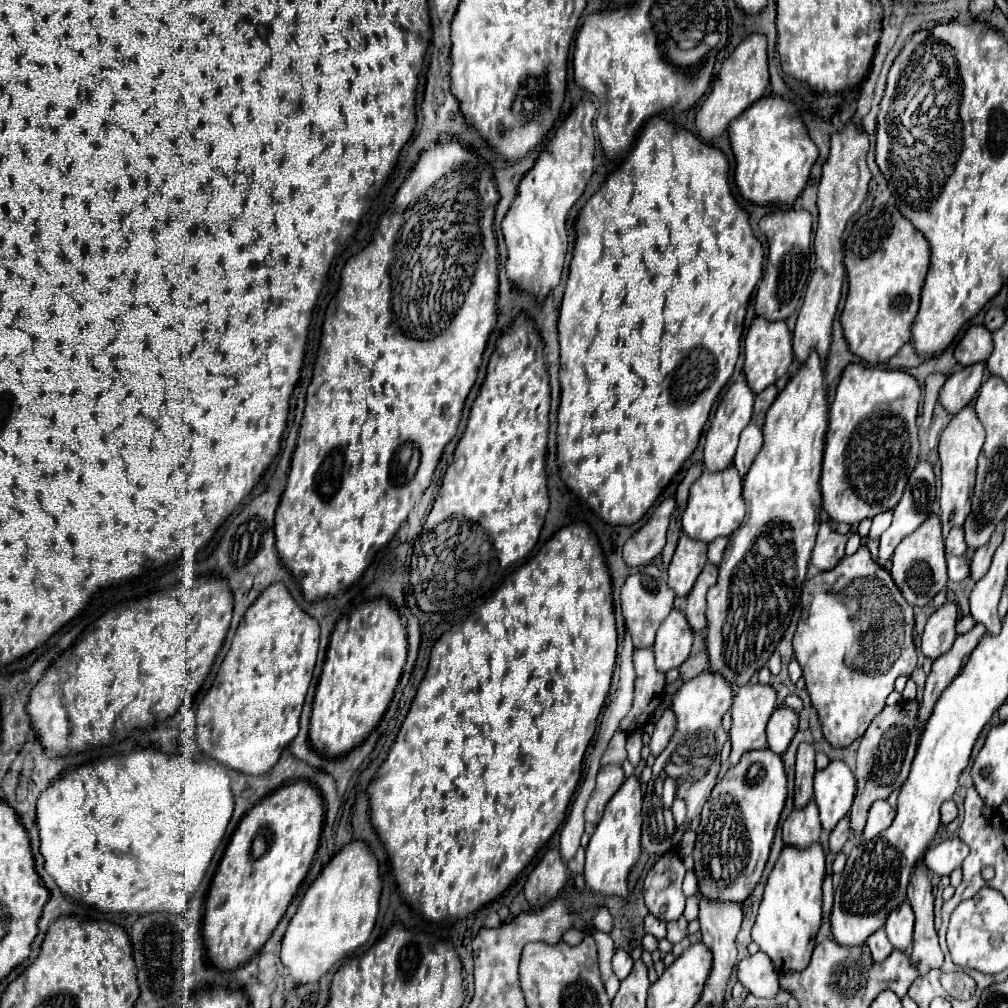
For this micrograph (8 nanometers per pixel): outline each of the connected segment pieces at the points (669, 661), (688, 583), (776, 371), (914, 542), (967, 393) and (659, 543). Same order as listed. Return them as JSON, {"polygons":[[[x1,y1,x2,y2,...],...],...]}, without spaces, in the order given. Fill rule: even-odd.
{"polygons":[[[674,608,668,618,660,624,656,632,656,642,652,646,658,672,666,674,672,668,680,668,682,662,690,656,690,648,692,628,688,626,686,616]],[[686,534,680,536,672,562,668,566,668,586,676,592,676,596,688,596,692,590,698,574,706,564,706,542,698,542,688,538]],[[754,318,748,336,746,336,746,362,744,362,744,374,746,374,746,382,750,384,752,392,758,394,762,392,766,386,774,384,780,376,784,376,794,360,792,354,792,336,788,332,786,322,778,320,778,322,768,322,764,318]],[[932,514,918,530,914,530,898,544,892,556,890,574,910,606,920,606,920,608,928,606,932,598,946,586,948,574,946,574,946,558,944,558,944,538,940,532,938,516]],[[972,364,948,376,938,394,938,402,942,404,942,408,954,416,958,410,970,404,982,386,982,376,984,364]],[[674,498,664,500,650,516,650,520,624,544,624,562,634,566,646,566,656,556,662,554,666,546,666,530,670,524,670,516,676,508]]]}

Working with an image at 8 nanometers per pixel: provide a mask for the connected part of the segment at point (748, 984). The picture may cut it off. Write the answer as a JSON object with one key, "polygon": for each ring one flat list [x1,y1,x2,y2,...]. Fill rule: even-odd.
{"polygon":[[756,952,740,960,736,966,736,974,738,980,744,984,744,988,750,990,754,996,774,998,780,992,778,972,764,952]]}

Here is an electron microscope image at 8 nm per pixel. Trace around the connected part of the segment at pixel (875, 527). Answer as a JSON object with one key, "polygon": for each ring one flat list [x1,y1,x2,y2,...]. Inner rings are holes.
{"polygon":[[892,510,877,514,872,520,868,537,871,539,879,539,882,533,890,526,892,518]]}

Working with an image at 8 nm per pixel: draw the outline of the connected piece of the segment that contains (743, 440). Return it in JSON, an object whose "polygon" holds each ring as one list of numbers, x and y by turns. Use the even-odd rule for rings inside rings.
{"polygon":[[750,422,740,434,740,444,738,444,738,450,736,450,736,456,734,456,734,466,736,466,736,470,740,472,742,478,750,470,760,448,762,448,762,430,760,430,758,424]]}

